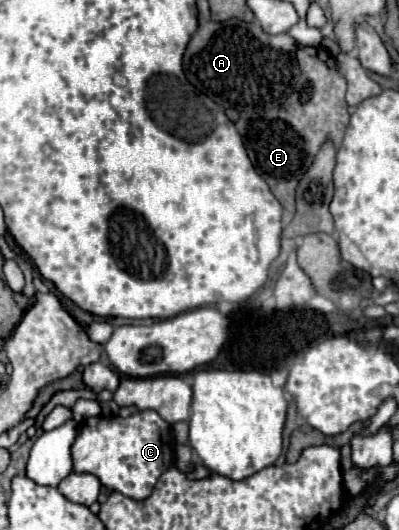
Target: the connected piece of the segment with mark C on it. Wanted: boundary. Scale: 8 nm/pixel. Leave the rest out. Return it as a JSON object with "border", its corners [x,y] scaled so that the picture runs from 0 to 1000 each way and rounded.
{"border":[[[386,774],[366,781],[331,781],[321,789],[221,789],[185,834],[185,891],[236,894],[256,917],[291,925],[321,940],[361,943],[381,932],[381,921],[401,894],[431,879],[436,823],[431,804],[396,789]]]}

